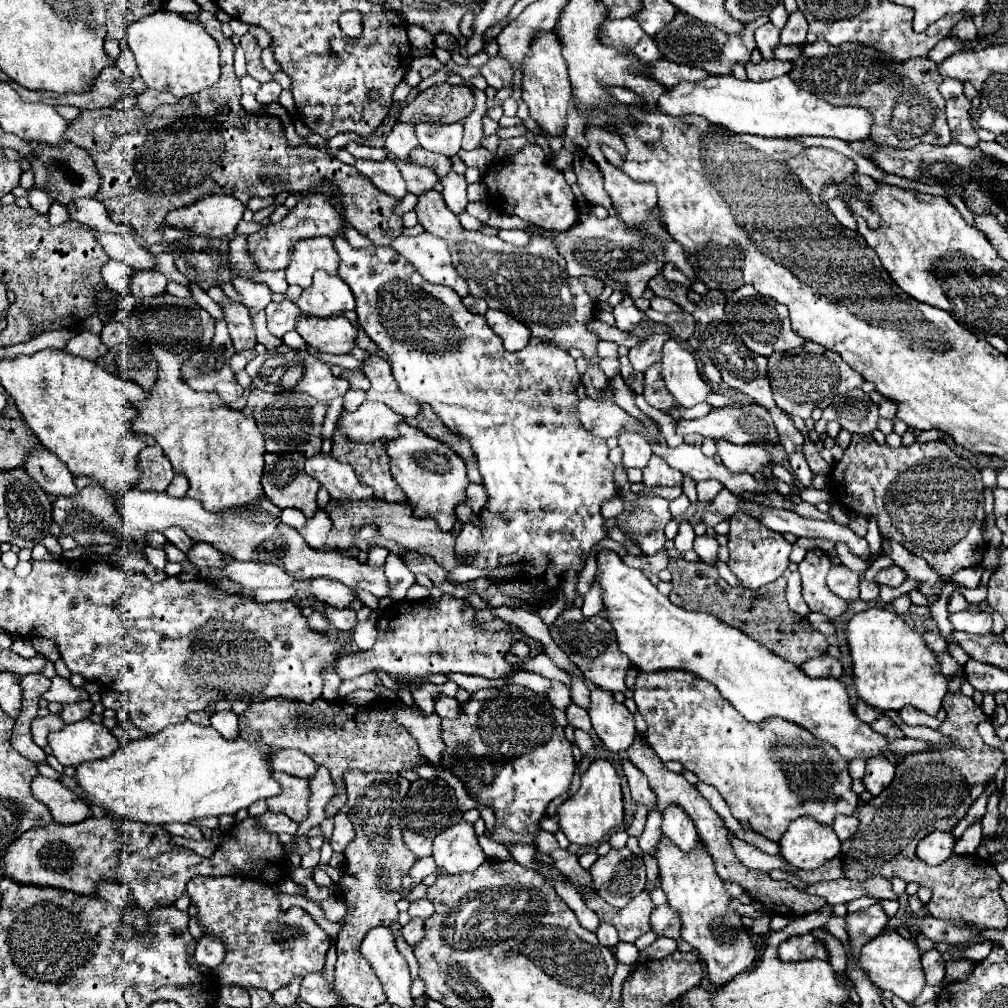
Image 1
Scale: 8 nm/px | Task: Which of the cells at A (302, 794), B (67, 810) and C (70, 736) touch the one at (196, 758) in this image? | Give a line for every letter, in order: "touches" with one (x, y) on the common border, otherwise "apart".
A: touches (277, 783)
B: touches (89, 804)
C: touches (99, 758)

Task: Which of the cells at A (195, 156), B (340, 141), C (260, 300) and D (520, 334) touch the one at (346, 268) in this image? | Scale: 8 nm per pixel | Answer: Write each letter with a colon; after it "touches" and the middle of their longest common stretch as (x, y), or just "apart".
A: touches (381, 244)
B: apart
C: apart
D: touches (501, 338)

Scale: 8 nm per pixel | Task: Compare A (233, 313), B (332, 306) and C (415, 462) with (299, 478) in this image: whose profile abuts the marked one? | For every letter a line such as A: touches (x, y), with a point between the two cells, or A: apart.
A: apart
B: apart
C: apart

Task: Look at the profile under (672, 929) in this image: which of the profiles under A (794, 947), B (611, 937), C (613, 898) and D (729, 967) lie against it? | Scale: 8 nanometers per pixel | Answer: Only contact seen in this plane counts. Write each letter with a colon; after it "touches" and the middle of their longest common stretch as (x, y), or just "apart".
A: apart
B: apart
C: apart
D: touches (678, 918)

